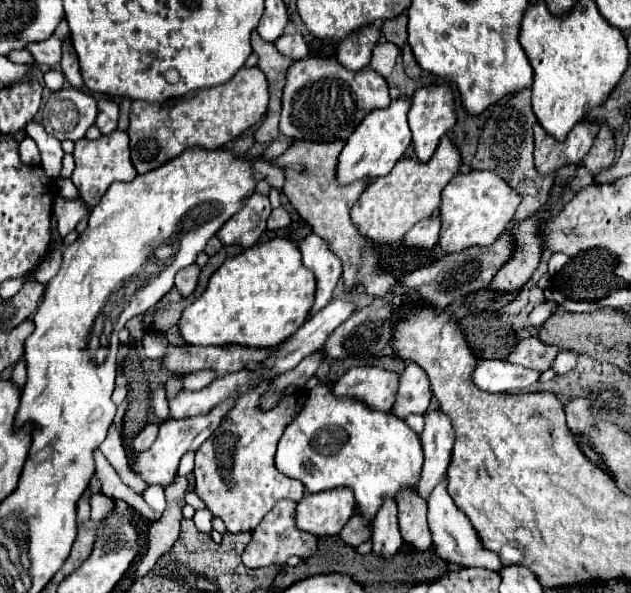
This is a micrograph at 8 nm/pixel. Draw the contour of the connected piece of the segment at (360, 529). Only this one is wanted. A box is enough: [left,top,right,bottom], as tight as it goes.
[339,514,371,548]

